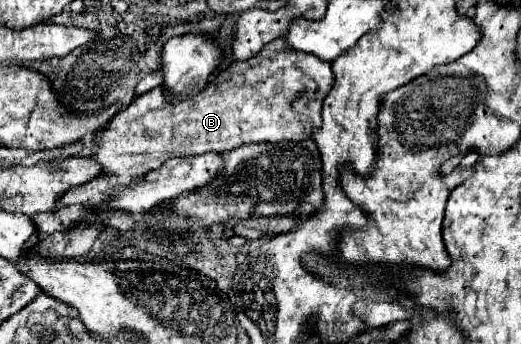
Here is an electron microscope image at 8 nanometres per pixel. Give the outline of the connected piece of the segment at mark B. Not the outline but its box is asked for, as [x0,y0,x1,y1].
[58,38,334,208]

